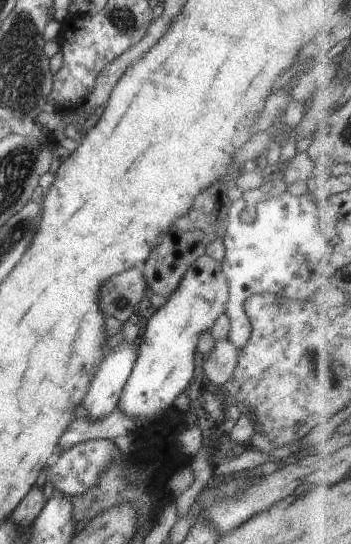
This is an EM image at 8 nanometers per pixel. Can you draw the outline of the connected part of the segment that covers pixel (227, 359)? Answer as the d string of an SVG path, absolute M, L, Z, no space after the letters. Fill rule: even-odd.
M227 339L215 341L208 357L203 357L203 373L214 385L222 387L232 375L238 350Z

